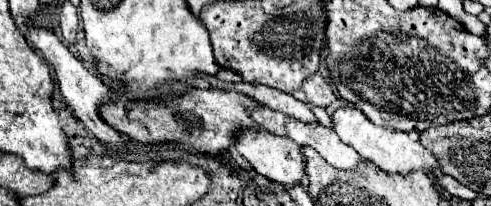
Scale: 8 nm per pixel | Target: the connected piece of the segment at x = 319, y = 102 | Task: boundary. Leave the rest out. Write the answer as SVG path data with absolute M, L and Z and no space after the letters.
M315 74L309 80L305 80L301 90L305 92L307 102L311 102L313 106L319 106L319 108L329 108L329 104L339 100L337 92L331 88L331 84L321 74Z

